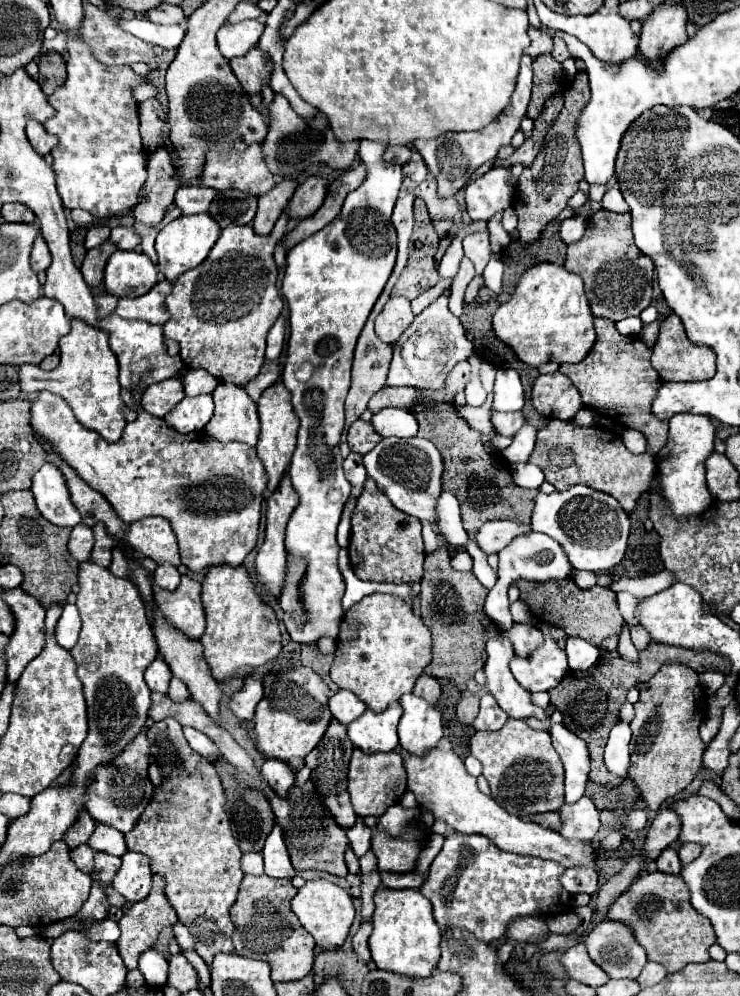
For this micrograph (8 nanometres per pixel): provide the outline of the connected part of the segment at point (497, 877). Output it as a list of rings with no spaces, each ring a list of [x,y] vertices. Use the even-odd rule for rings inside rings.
[[[449,833],[445,837],[443,849],[431,863],[429,881],[421,885],[421,893],[431,901],[433,917],[441,929],[445,929],[447,925],[457,925],[471,931],[479,941],[495,943],[507,935],[507,925],[515,917],[531,915],[533,911],[539,911],[547,917],[547,913],[565,913],[571,909],[571,895],[565,893],[559,883],[559,873],[563,871],[565,869],[553,861],[505,853],[497,849],[497,845],[493,845],[487,837]]]

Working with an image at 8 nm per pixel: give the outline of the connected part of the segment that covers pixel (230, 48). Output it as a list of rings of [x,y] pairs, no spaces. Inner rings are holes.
[[[247,19],[241,23],[225,23],[217,31],[217,45],[225,59],[241,57],[257,45],[265,23],[261,19]]]

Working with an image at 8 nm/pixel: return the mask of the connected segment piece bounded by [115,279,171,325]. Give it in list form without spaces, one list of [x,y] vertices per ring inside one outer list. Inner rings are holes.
[[[161,279],[149,293],[137,299],[119,299],[115,313],[125,319],[141,319],[153,325],[165,325],[169,321],[169,311],[165,307],[165,297],[171,293],[171,283]]]

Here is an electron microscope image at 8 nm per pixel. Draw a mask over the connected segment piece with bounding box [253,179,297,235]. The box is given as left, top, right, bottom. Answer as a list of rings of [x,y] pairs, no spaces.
[[[285,179],[281,183],[277,183],[269,193],[259,197],[259,209],[253,219],[253,229],[257,229],[257,233],[261,233],[261,235],[271,233],[275,221],[279,219],[279,215],[287,207],[295,187],[297,187],[295,179]]]

